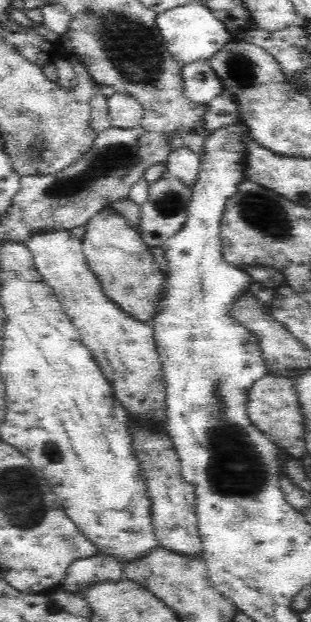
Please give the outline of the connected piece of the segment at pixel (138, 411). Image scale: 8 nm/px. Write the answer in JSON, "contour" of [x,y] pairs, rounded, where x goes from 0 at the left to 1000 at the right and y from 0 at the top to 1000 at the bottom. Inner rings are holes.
{"contour":[[[219,371],[154,373],[154,376],[106,379],[84,397],[100,405],[100,418],[122,442],[135,445],[135,452],[196,487],[203,498],[248,529],[264,555],[283,559],[325,592],[331,603],[354,613],[367,625],[367,637],[405,659],[418,680],[431,686],[460,688],[460,691],[479,695],[482,699],[505,701],[505,704],[514,704],[518,699],[543,699],[527,587],[521,577],[514,577],[514,564],[508,564],[492,524],[424,513],[421,508],[386,500],[334,474],[315,447],[302,442],[277,418],[264,383],[257,384]]]}

